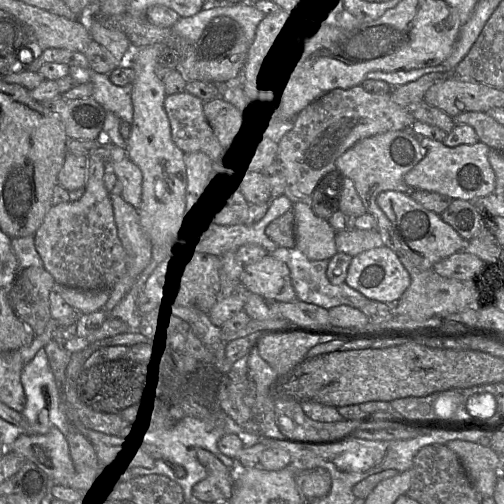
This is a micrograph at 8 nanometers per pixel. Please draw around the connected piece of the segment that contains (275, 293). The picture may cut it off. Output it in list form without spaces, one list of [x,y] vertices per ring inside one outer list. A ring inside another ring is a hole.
[[[267,254],[253,264],[245,265],[241,282],[246,291],[268,300],[280,303],[297,300],[289,266],[272,254]]]

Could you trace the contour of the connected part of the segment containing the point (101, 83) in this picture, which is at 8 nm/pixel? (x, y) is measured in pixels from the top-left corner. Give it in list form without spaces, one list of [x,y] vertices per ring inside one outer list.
[[[92,73],[92,98],[97,101],[106,112],[113,112],[122,122],[132,123],[132,84],[117,86],[113,84],[108,74]]]

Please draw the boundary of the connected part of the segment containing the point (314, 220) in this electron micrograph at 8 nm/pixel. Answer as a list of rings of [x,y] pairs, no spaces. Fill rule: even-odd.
[[[294,203],[296,216],[296,248],[312,260],[330,260],[338,253],[336,231],[328,220],[318,216],[313,207]]]

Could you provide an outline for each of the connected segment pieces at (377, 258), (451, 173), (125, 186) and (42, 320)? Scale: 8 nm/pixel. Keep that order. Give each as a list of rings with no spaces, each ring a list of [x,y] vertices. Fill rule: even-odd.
[[[385,245],[353,256],[345,279],[345,284],[361,293],[368,300],[385,304],[397,302],[409,287],[410,282],[410,274],[396,253]]]
[[[419,137],[423,158],[404,176],[406,185],[411,190],[437,192],[450,197],[474,201],[486,197],[495,191],[496,177],[488,155],[491,150],[482,142],[472,145],[447,147],[443,142],[427,137]]]
[[[112,145],[108,167],[117,175],[122,185],[121,197],[134,208],[141,203],[142,172],[128,157],[126,149]]]
[[[27,267],[19,272],[8,293],[14,314],[31,328],[34,336],[41,334],[52,319],[48,298],[55,283],[44,267]]]

